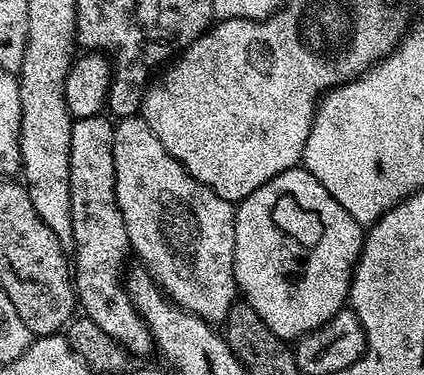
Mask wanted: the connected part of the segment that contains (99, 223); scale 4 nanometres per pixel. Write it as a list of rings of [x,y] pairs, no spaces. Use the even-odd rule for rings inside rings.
[[[105,114],[74,120],[72,141],[70,142],[70,184],[72,185],[72,267],[74,270],[74,290],[76,303],[84,310],[85,318],[96,321],[112,341],[130,352],[131,356],[146,355],[155,350],[154,338],[148,325],[140,317],[136,305],[126,292],[124,268],[126,255],[130,251],[128,229],[116,201],[116,165],[114,164],[114,128],[115,124]]]

